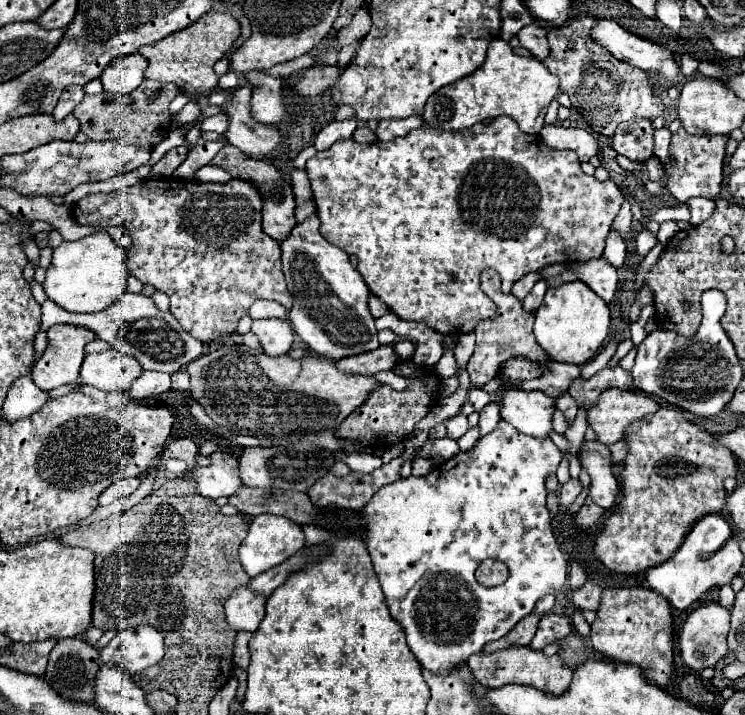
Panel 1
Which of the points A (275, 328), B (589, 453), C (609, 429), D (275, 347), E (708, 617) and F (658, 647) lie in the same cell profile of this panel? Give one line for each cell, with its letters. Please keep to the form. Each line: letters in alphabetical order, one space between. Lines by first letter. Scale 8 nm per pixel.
A D
B
C
E
F

